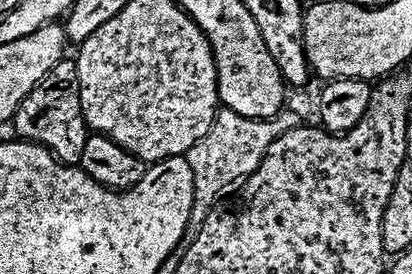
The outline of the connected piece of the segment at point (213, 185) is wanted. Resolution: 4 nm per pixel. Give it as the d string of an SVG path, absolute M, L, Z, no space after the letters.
M222 106L217 109L214 124L210 131L194 144L187 152L190 170L194 174L194 204L191 205L189 231L200 229L209 211L219 199L218 191L230 185L234 180L248 177L268 152L270 142L280 134L292 130L301 123L302 118L289 108L283 108L278 115L268 119L254 119L234 112Z

